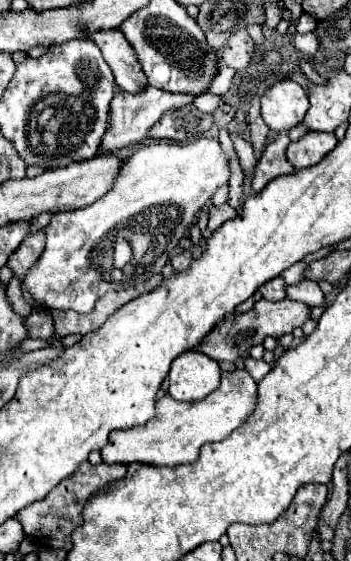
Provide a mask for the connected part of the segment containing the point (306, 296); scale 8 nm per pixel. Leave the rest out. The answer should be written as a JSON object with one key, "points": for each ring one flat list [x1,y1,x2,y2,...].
{"points":[[303,279,296,286,288,286,286,294,290,300,298,300,308,306,322,306,322,302,324,302,324,294,318,288,318,284,308,279]]}

